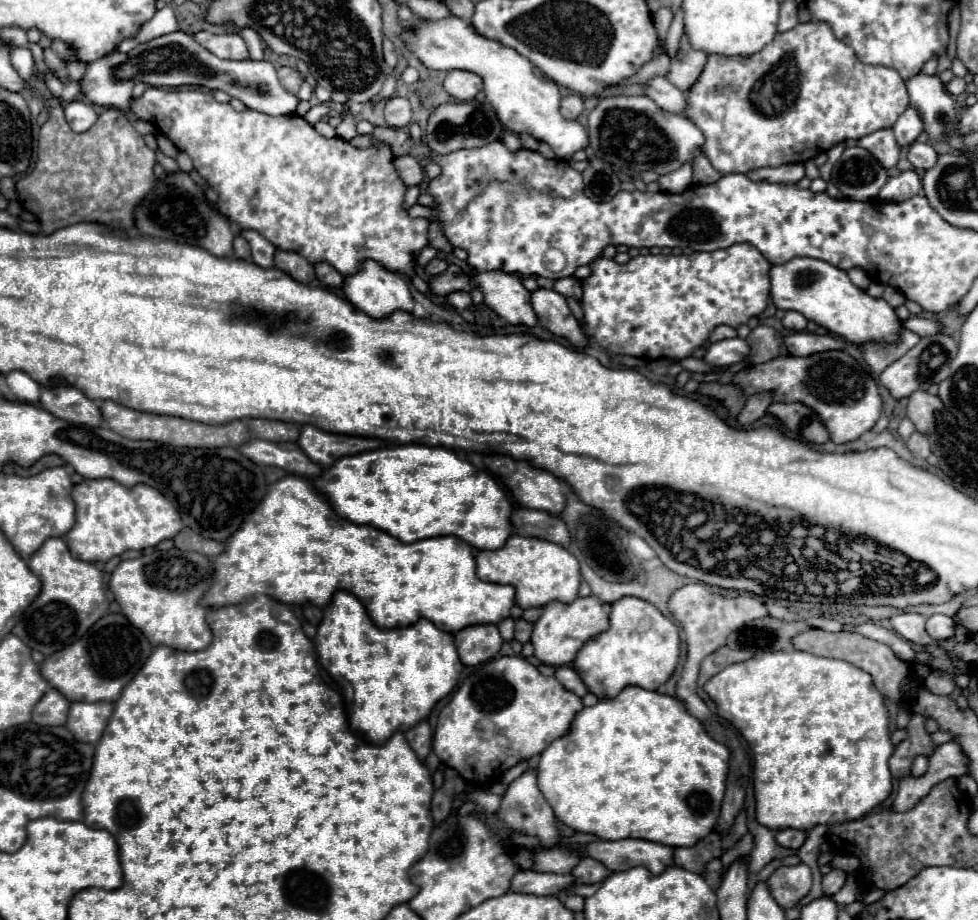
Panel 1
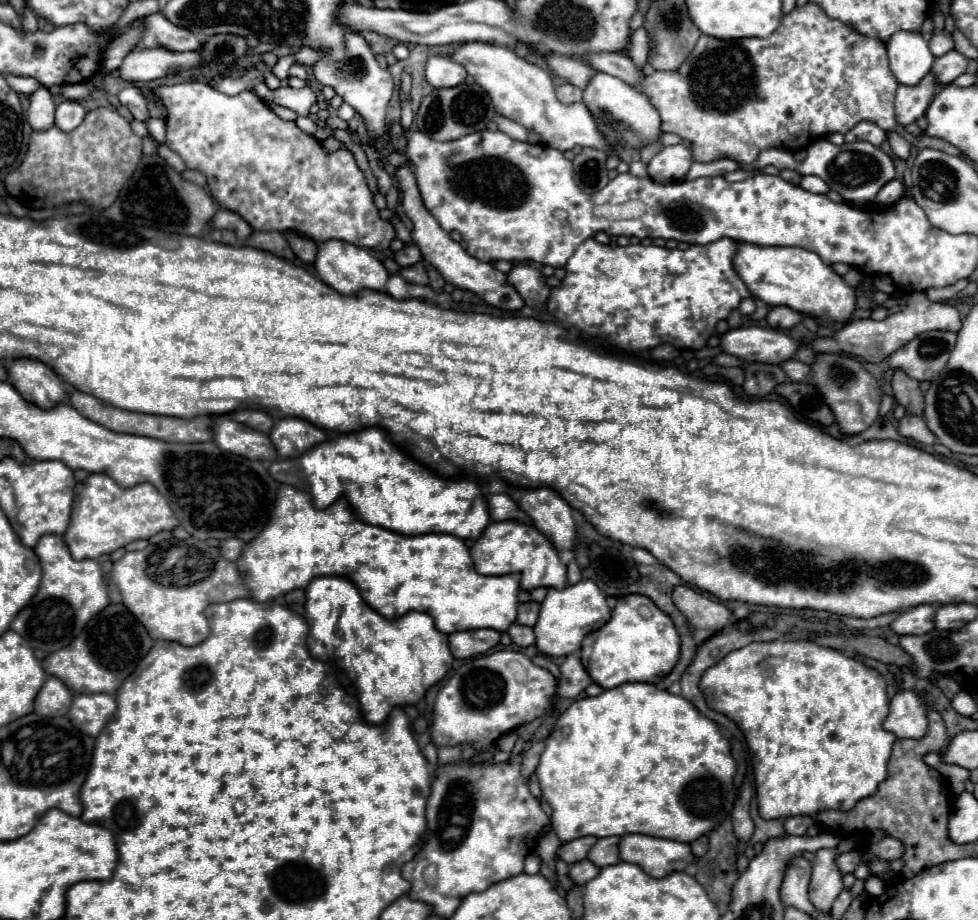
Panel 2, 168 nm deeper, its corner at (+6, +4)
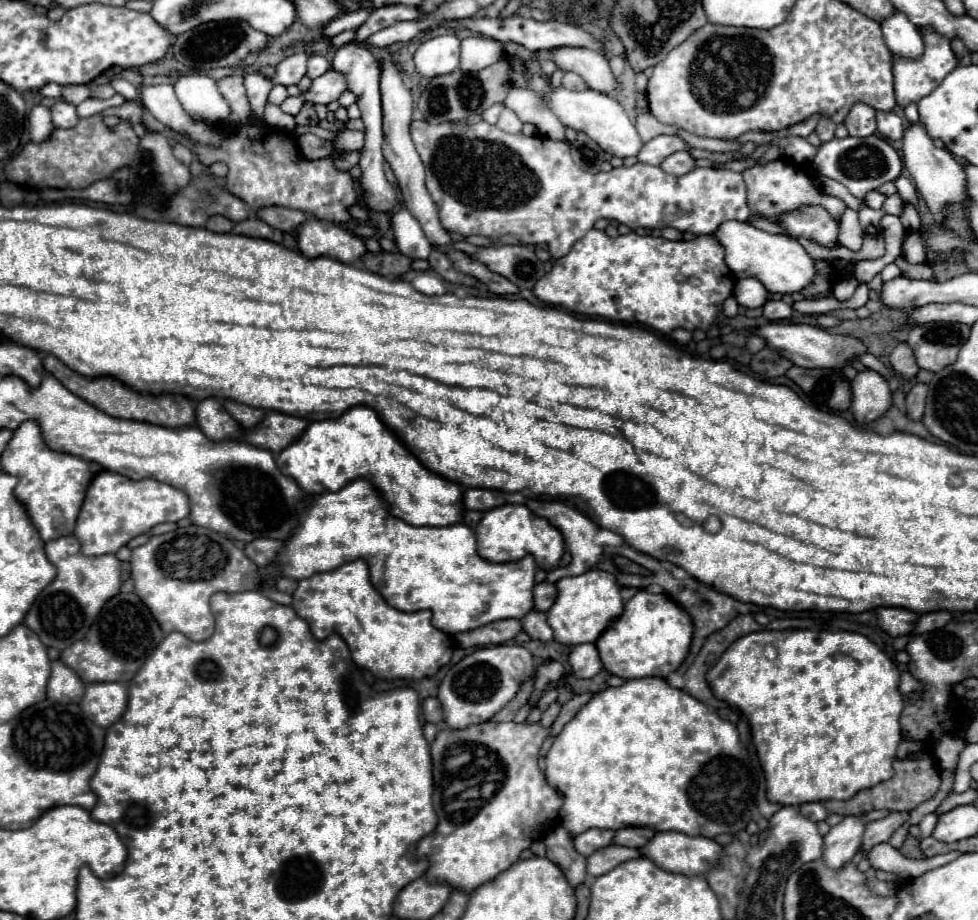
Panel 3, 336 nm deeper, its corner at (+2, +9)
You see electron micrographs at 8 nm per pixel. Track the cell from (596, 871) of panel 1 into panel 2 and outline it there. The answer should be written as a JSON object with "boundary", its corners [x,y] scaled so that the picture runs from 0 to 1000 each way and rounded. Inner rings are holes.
{"boundary":[[[624,909],[624,911],[613,911],[607,922],[601,926],[601,935],[616,943],[616,941],[624,941],[632,937],[632,909]]]}

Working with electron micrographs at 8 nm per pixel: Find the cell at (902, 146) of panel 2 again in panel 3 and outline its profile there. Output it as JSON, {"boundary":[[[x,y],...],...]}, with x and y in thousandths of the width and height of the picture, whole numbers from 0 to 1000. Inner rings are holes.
{"boundary":[[[896,121],[896,134],[898,134],[898,145],[906,151],[914,153],[914,151],[920,151],[924,145],[924,134],[914,123]]]}

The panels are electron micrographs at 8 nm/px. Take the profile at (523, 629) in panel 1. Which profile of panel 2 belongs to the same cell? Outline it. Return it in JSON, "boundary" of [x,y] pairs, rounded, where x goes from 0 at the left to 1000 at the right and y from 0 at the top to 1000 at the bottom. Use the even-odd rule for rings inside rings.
{"boundary":[[[538,654],[538,657],[532,657],[532,659],[530,659],[530,672],[528,672],[528,678],[534,678],[534,680],[546,680],[546,678],[548,678],[548,672],[550,672],[550,663],[552,663],[552,657],[550,657],[550,654]]]}

